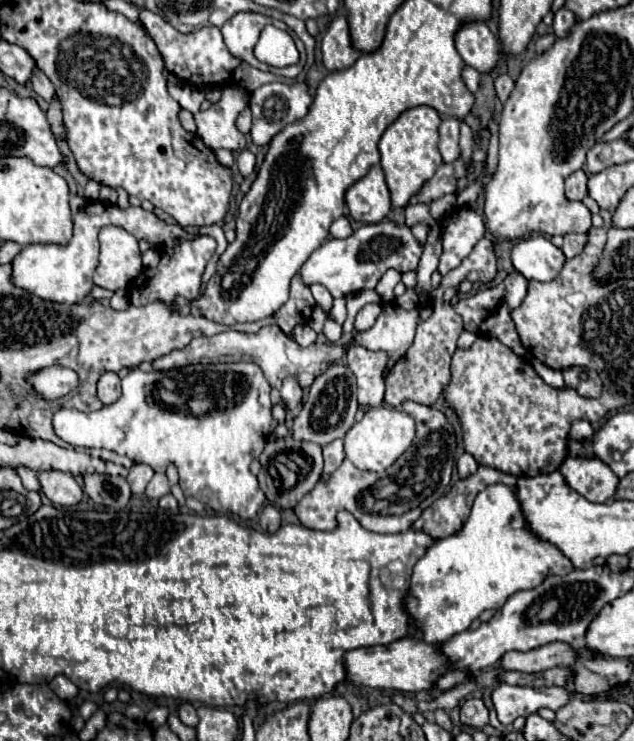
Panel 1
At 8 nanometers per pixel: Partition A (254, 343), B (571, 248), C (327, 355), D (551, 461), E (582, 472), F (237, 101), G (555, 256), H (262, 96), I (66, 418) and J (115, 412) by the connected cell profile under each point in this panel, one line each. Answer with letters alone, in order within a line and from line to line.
A C
B
D
E
F
G
H
I J

